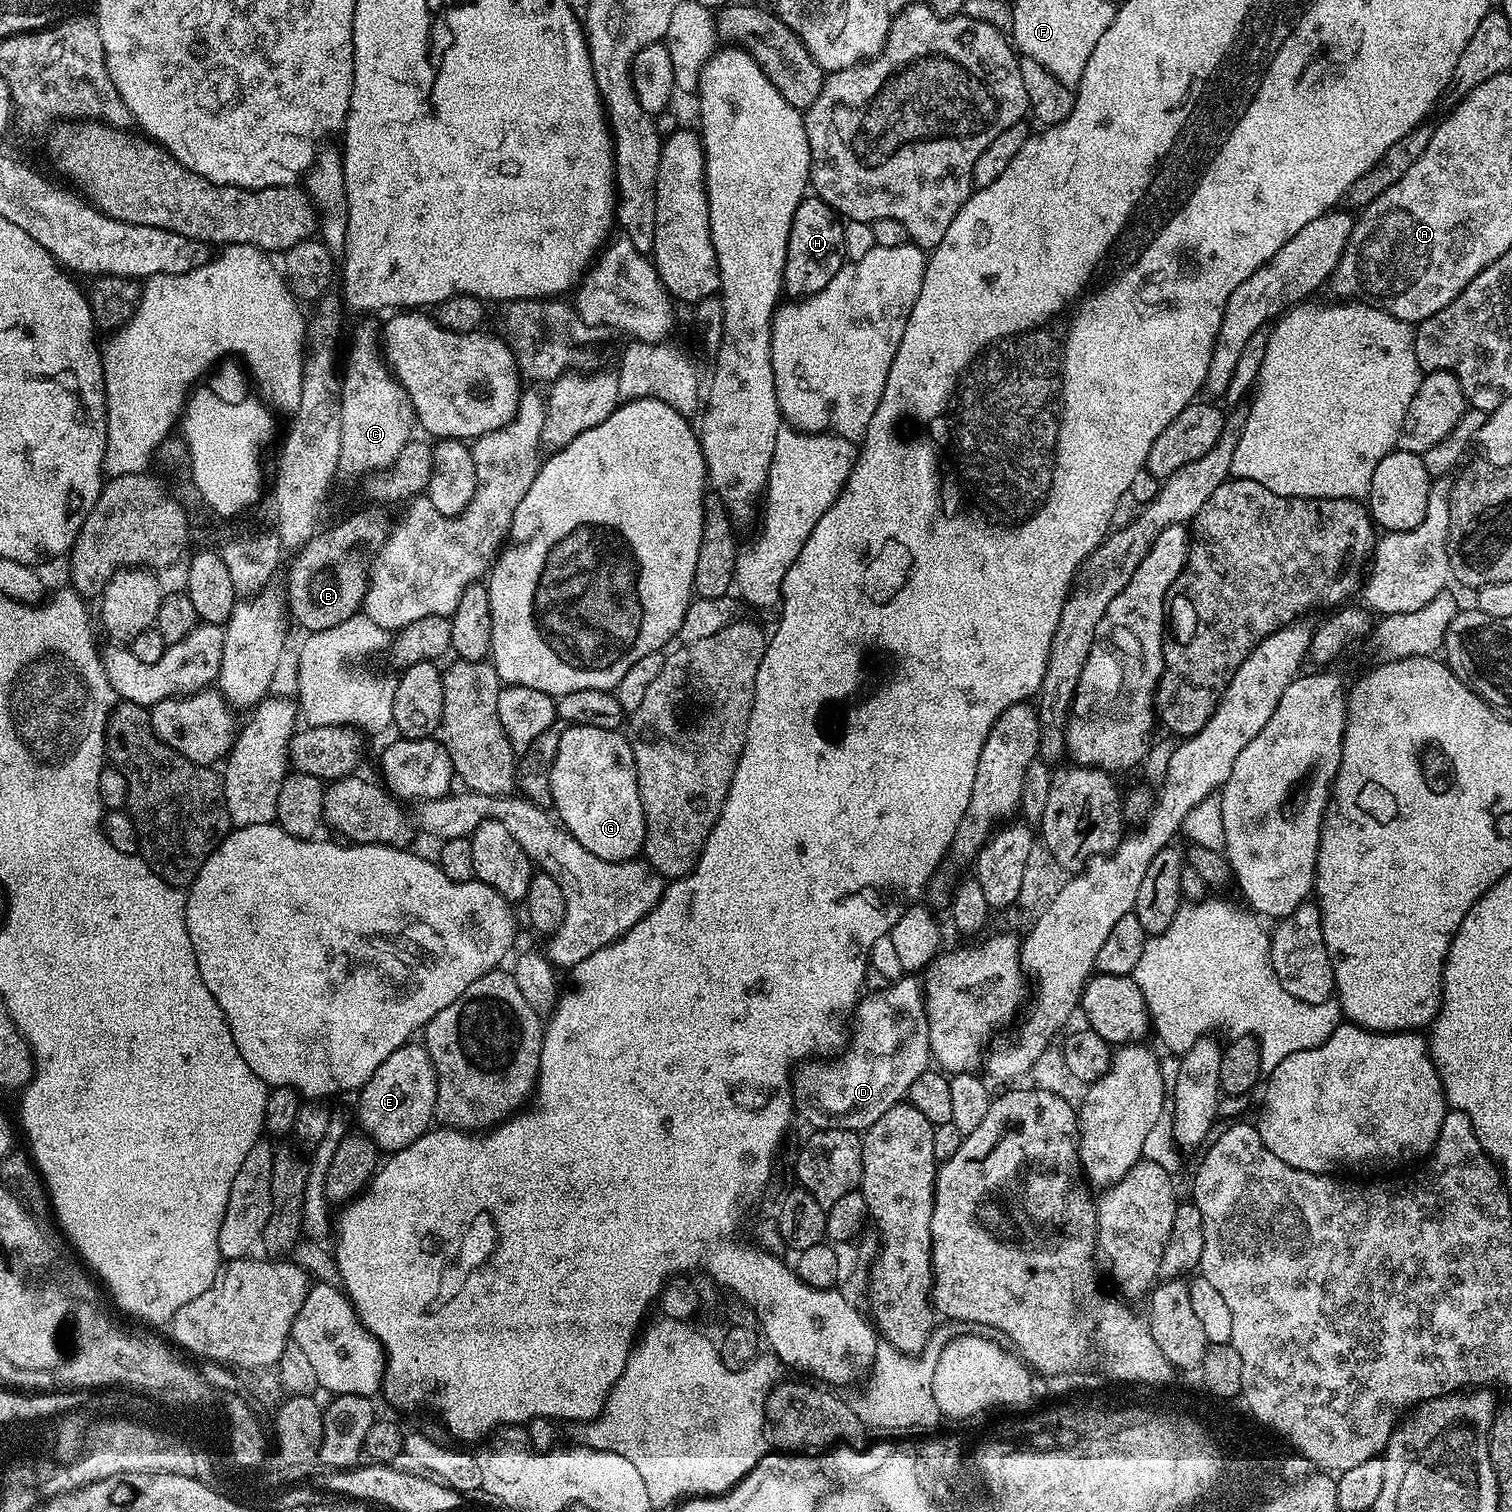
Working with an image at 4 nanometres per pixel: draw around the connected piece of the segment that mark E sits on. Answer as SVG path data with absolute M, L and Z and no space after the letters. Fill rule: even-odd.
M409 1042L403 1044L390 1058L374 1070L374 1074L364 1083L363 1088L359 1089L360 1096L360 1128L361 1133L371 1136L377 1149L381 1153L391 1154L400 1152L406 1146L414 1143L418 1137L424 1135L433 1127L436 1115L436 1071L432 1065L432 1059L428 1049L420 1042Z

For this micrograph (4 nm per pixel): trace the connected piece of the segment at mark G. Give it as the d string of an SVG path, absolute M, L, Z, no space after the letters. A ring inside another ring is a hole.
M594 725L565 727L550 770L550 790L559 823L590 854L610 862L634 860L641 855L644 811L636 785L632 745L619 731Z

